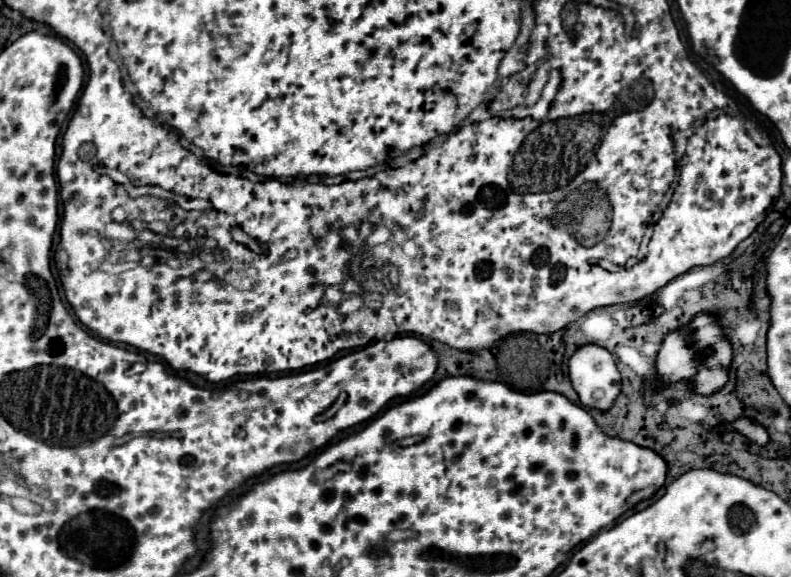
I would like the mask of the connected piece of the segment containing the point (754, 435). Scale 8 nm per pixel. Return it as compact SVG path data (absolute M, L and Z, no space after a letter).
M737 419L733 425L731 425L731 429L735 429L735 431L739 431L741 435L745 435L745 437L749 437L751 441L755 441L757 445L765 445L767 441L769 441L769 435L767 435L767 431L761 427L761 425L757 425L757 423L753 423L753 421L749 421L749 419Z

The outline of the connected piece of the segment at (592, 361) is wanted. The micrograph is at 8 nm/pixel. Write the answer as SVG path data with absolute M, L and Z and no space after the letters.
M585 345L575 351L575 355L569 359L569 377L573 381L573 389L577 391L581 405L587 409L609 411L621 393L621 373L615 365L613 355L597 345Z

